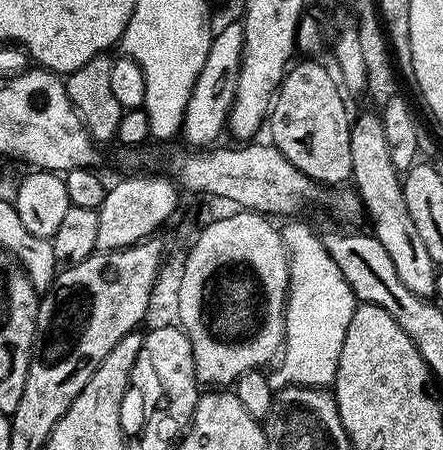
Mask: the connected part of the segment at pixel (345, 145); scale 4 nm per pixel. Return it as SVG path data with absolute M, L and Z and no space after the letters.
M305 57L300 61L294 62L285 73L285 79L281 82L281 87L271 104L271 110L267 120L268 138L272 146L277 147L307 177L311 177L317 183L330 185L329 183L350 182L353 166L351 165L351 114L345 108L346 96L335 78L334 72L329 71L321 63L316 63L316 58Z

